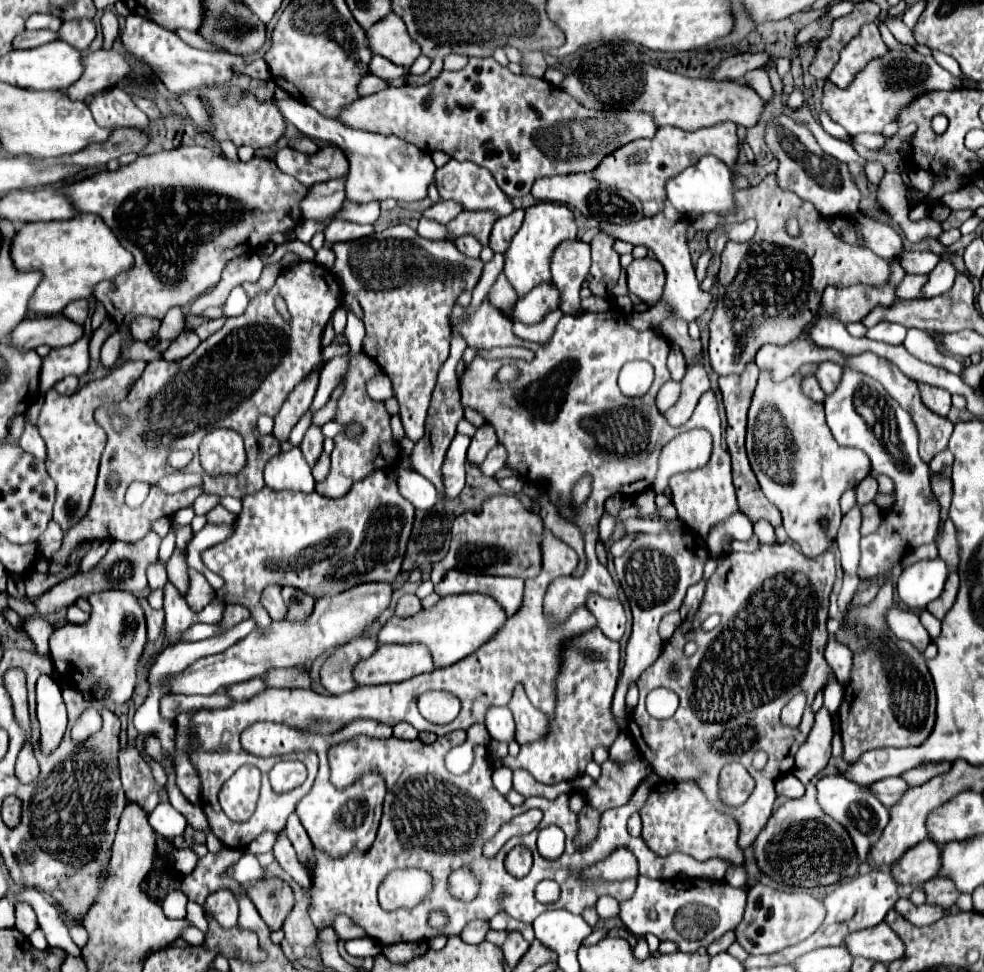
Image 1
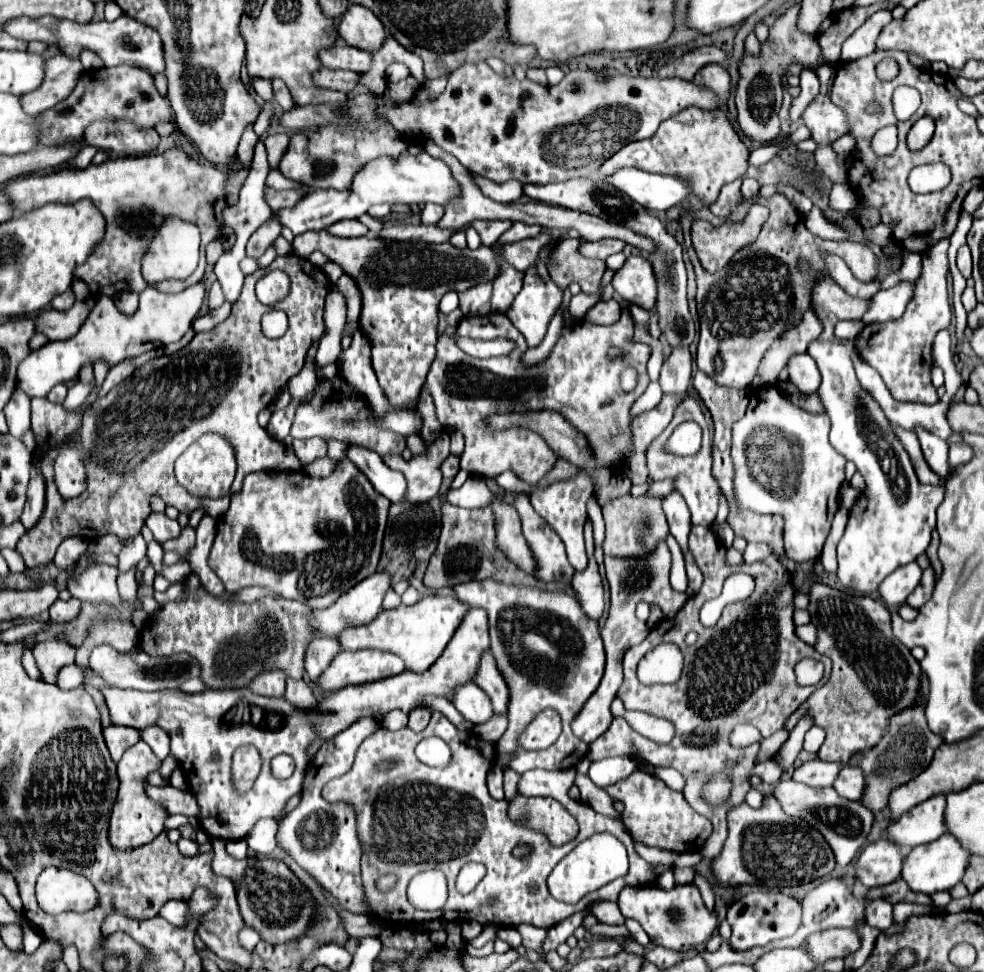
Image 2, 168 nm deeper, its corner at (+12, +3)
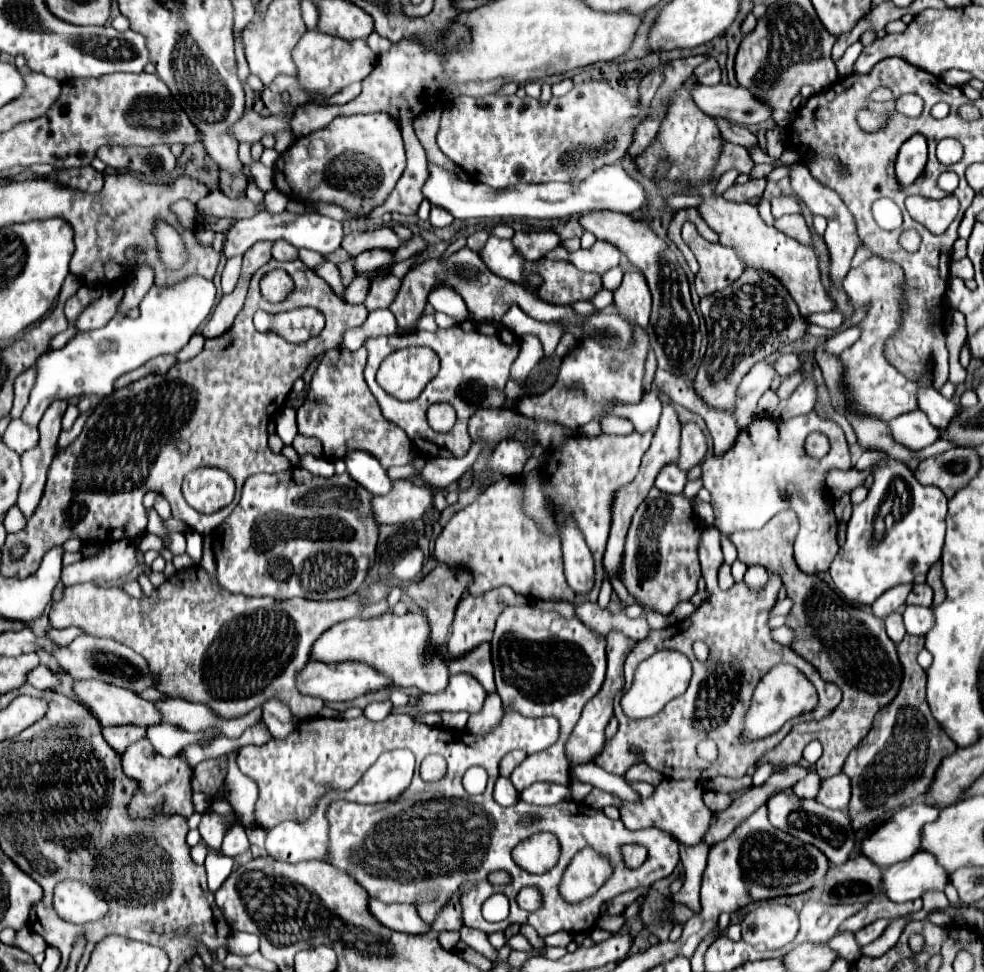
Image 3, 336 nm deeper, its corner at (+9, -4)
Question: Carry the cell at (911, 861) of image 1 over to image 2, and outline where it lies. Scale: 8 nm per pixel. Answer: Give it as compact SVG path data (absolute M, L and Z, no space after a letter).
M880 839L862 851L854 863L854 877L868 889L882 887L900 877L902 863L904 855L900 849L886 839Z

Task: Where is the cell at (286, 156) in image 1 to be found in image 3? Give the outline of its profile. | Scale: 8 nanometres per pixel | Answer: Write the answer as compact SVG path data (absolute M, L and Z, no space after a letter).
M385 112L337 116L329 126L297 138L275 162L275 188L303 202L335 202L355 214L367 214L395 188L405 170L399 126Z

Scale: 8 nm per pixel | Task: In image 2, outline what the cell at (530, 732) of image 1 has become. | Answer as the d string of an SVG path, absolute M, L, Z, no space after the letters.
M484 651L480 657L478 671L474 675L474 683L486 691L492 701L492 709L496 713L506 713L508 709L508 685L496 667L496 661L490 651Z

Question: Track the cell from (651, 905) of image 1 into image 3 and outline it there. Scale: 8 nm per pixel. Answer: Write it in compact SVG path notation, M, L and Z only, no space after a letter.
M595 848L579 850L563 872L559 882L559 894L569 904L577 904L595 894L609 878L613 866L609 856Z

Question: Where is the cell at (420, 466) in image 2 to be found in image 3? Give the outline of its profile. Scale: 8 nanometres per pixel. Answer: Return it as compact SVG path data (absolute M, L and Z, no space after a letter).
M395 480L391 494L377 496L373 500L375 520L379 524L403 524L409 520L419 520L431 502L431 486L411 484L409 480Z

